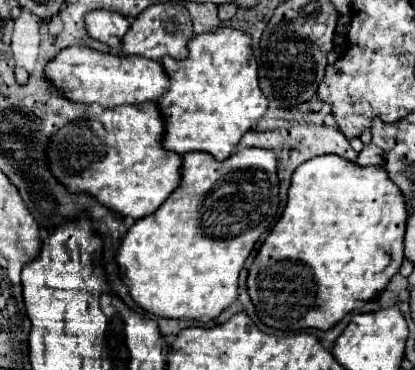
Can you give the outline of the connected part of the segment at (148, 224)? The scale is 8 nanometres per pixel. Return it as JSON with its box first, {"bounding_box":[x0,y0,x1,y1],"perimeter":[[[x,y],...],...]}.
{"bounding_box":[116,148,278,320],"perimeter":[[[244,148],[218,162],[210,154],[188,152],[182,156],[182,162],[182,182],[156,212],[130,226],[118,248],[116,264],[132,300],[146,312],[176,320],[210,320],[236,302],[238,276],[244,260],[250,256],[258,238],[278,220],[276,154],[262,148]]]}

